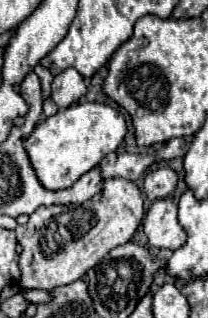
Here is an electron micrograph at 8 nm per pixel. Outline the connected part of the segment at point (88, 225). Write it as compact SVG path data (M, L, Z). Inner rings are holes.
M110 178L104 182L100 200L92 204L88 200L82 208L80 206L42 206L38 208L28 224L16 226L16 240L24 248L20 254L20 288L42 288L52 290L56 286L66 286L76 280L80 280L88 268L94 268L98 260L102 260L112 248L126 244L136 228L140 226L144 218L144 194L132 180L122 178ZM66 212L66 230L72 234L72 244L58 244L56 248L48 248L46 244L40 244L40 238L50 222L54 222L56 216Z

